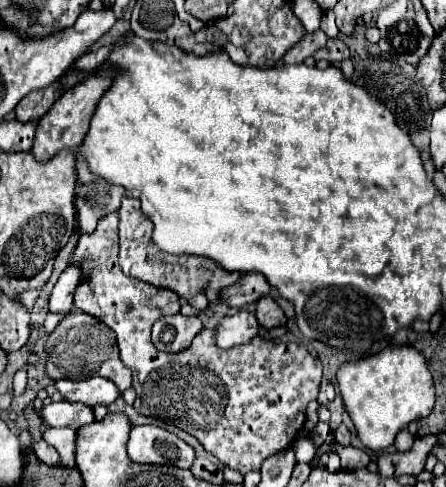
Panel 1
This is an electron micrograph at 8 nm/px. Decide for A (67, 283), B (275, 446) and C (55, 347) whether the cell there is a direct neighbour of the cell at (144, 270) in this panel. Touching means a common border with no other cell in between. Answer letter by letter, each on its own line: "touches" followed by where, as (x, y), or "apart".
A: apart
B: touches (131, 275)
C: apart

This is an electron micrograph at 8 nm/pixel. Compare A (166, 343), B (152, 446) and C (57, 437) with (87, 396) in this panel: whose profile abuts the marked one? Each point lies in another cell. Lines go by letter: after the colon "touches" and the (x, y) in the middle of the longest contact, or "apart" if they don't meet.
A: apart
B: apart
C: apart

